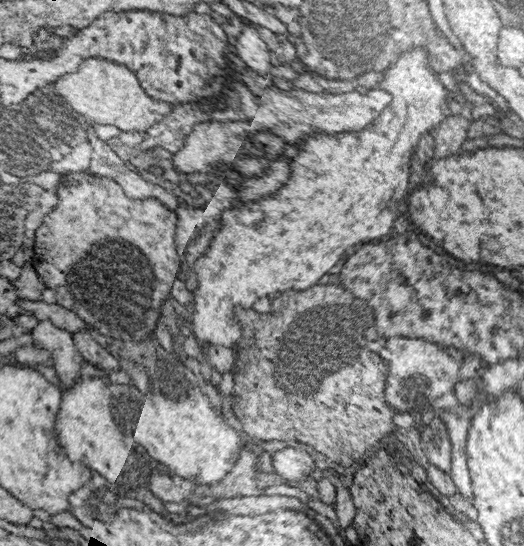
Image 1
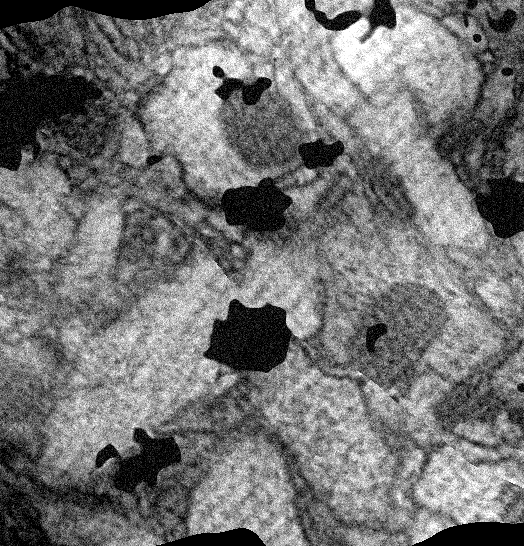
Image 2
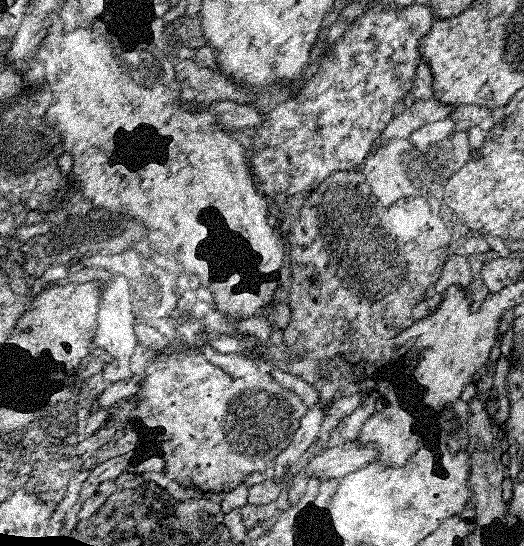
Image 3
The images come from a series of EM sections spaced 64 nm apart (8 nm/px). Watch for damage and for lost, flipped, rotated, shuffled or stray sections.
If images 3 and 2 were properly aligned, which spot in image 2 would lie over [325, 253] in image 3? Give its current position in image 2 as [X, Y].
[360, 326]

